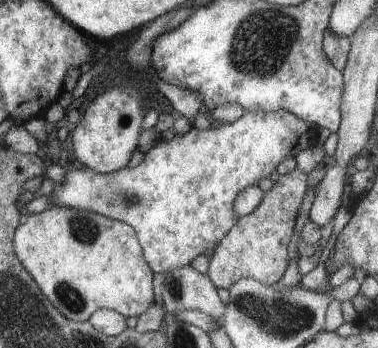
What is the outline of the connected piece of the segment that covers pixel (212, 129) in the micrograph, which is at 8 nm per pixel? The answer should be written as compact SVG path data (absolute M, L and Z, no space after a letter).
M285 109L276 111L248 111L231 123L213 122L207 129L193 127L187 133L176 133L170 140L160 138L156 145L143 155L135 167L102 173L92 169L66 171L64 179L48 196L49 206L90 211L129 224L141 243L142 256L153 273L189 265L198 255L214 251L226 234L233 229L238 218L232 213L232 199L242 187L254 187L276 169L280 161L295 158L300 151L310 148L316 141L317 126L298 119Z

